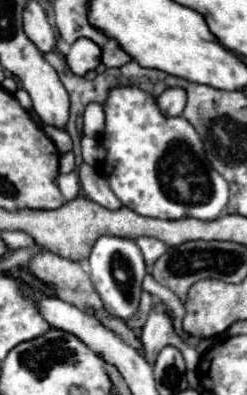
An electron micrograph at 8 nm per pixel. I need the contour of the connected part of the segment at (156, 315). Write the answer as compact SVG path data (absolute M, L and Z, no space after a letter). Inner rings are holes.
M163 301L153 303L153 309L147 317L147 323L141 331L141 341L143 341L143 351L141 353L147 359L147 363L153 365L157 353L163 347L176 346L185 359L186 370L194 371L200 358L195 348L188 347L179 337L179 333L175 331L175 327L171 323L171 317L167 317L167 313L163 313L163 309L167 309L167 305Z

